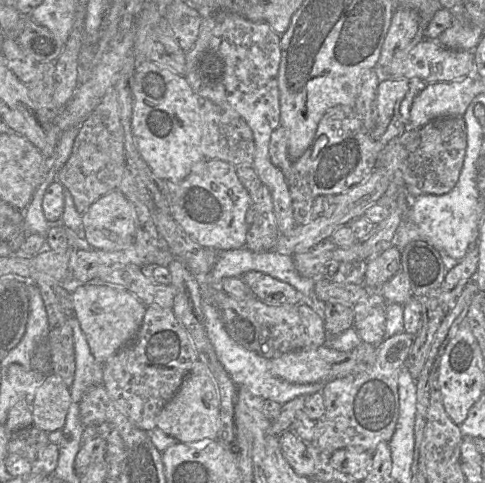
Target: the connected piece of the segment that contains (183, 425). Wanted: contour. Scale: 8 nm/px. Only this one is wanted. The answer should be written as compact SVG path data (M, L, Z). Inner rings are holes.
M197 360L179 390L157 418L157 428L184 444L216 440L219 430L220 400L217 384L207 366Z

